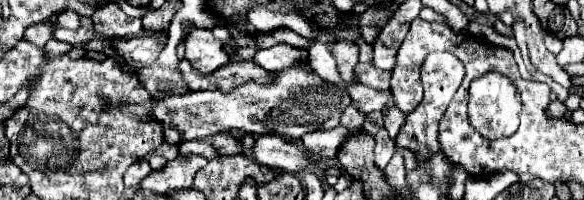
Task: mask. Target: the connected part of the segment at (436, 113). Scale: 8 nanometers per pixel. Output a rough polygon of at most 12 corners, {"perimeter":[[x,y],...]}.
{"perimeter":[[452,53],[422,65],[424,99],[396,137],[424,163],[440,151],[438,121],[462,83]]}

